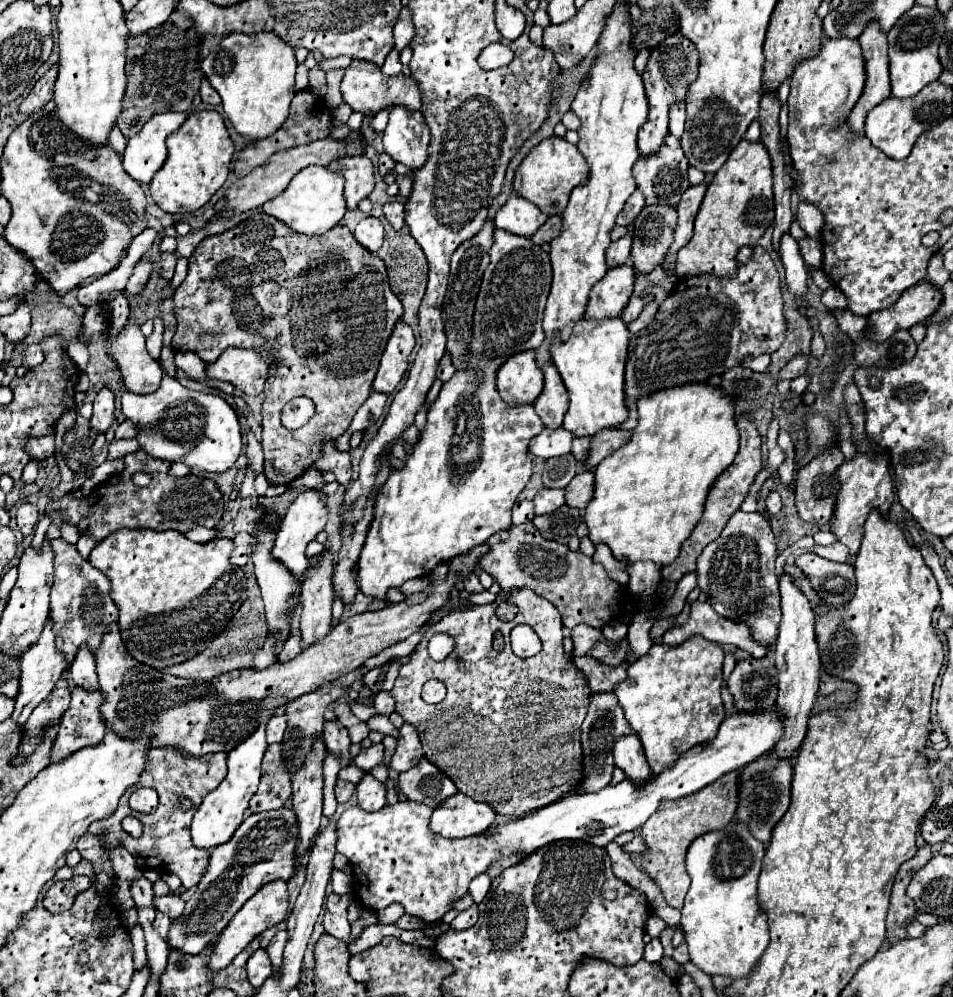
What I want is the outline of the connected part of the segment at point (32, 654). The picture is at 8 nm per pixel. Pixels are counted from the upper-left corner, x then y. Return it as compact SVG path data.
M50 618L46 620L46 626L38 638L38 642L34 646L30 646L30 650L26 650L26 654L22 654L22 676L20 676L20 694L16 698L16 708L12 712L12 720L18 724L24 724L28 720L28 716L32 714L32 710L52 692L54 684L60 680L62 672L68 668L66 656L62 654L62 650L56 648L56 634L52 630L52 622Z

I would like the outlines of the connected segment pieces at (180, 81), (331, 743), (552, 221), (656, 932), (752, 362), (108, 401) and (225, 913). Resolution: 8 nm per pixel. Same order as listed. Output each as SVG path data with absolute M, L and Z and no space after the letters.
M182 12L170 14L162 26L148 30L146 34L128 38L128 86L122 100L122 114L116 122L126 138L138 134L140 128L158 112L184 112L190 108L200 90L200 80L204 78L202 70L198 70L202 42L204 36L196 34L192 18Z
M334 720L334 722L326 722L326 724L324 724L322 738L324 738L324 742L326 742L328 752L340 756L342 768L352 764L352 756L350 756L350 750L348 750L348 746L350 746L348 730L346 730L338 720Z
M550 216L548 222L530 238L534 244L544 244L544 242L552 242L554 236L558 236L562 230L562 218L560 216Z
M652 914L650 918L648 918L648 922L646 922L646 932L654 938L654 936L660 936L660 932L666 928L666 924L656 916L656 914Z
M762 354L758 358L746 358L746 362L742 362L742 366L754 370L754 372L764 372L770 364L770 354Z
M102 388L94 400L90 428L100 434L106 434L112 422L114 422L114 392L110 388Z
M290 808L266 810L250 814L234 832L230 842L212 850L206 874L196 886L192 898L186 902L182 918L172 922L166 936L172 950L182 954L200 954L210 946L218 934L228 926L234 914L254 896L262 886L274 880L288 882L296 868L296 844L298 844L298 820Z

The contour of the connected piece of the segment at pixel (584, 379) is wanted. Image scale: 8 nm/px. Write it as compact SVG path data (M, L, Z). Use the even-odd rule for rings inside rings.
M622 318L578 320L572 336L550 346L552 364L558 368L570 396L570 408L564 416L564 428L574 436L594 436L602 428L618 426L626 420L624 404L624 366L630 332Z

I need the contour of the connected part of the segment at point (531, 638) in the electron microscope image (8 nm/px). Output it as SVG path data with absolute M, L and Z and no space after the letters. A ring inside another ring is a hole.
M520 624L512 629L510 642L514 654L520 658L532 657L542 648L541 640L526 624Z

